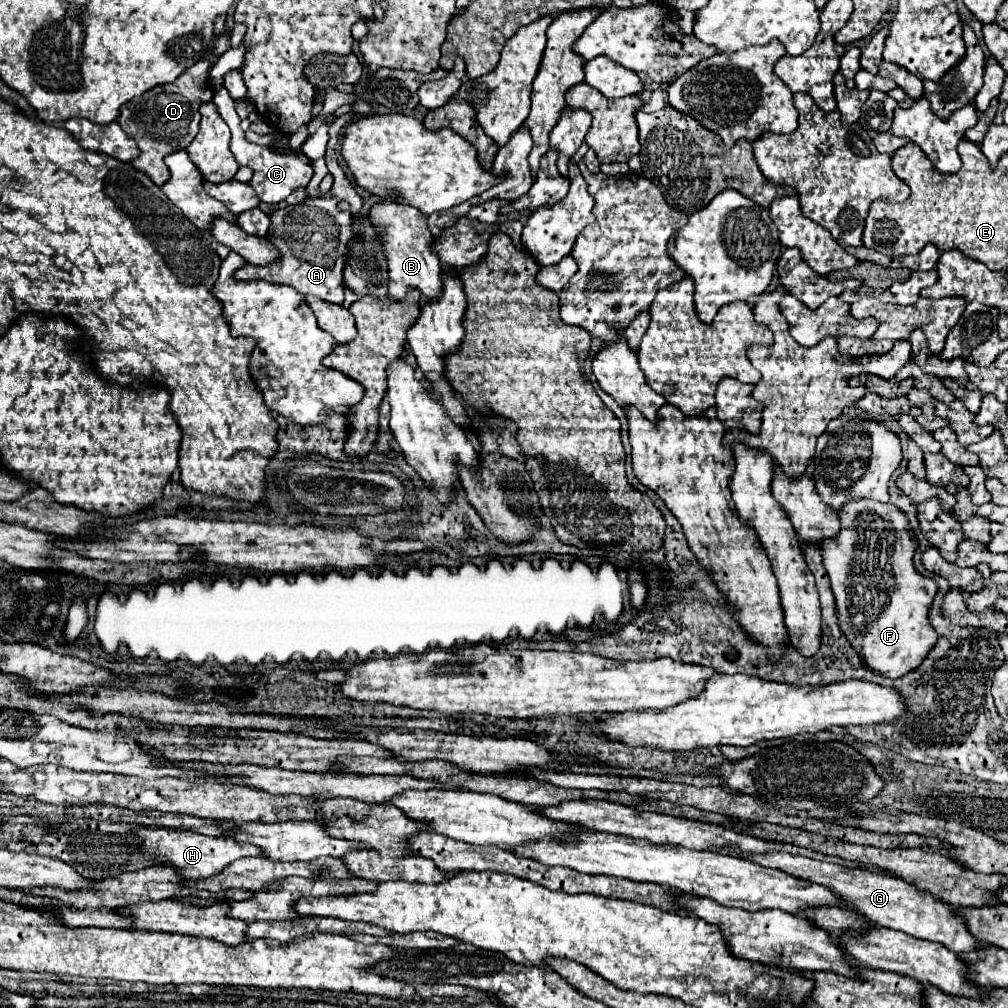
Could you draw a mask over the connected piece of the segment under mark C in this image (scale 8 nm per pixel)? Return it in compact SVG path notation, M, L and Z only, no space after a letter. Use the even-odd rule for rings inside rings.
M221 86L215 90L213 96L213 104L217 106L221 118L225 120L225 124L229 126L231 131L231 144L229 150L235 154L235 160L239 162L239 166L249 166L253 170L253 178L251 178L251 186L255 188L257 196L267 202L267 204L279 204L283 202L291 192L295 192L297 188L305 188L309 184L309 180L313 178L313 166L311 160L303 154L287 155L277 154L273 152L269 146L257 146L257 144L249 144L243 136L243 130L240 127L241 119L235 110L235 100L229 96L229 92Z

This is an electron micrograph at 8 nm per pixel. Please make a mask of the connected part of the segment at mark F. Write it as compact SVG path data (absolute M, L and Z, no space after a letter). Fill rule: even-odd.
M873 500L849 502L849 506L841 510L839 520L841 532L837 538L831 538L821 546L823 564L831 578L831 590L835 594L839 628L855 652L863 658L867 668L879 672L885 678L901 678L919 668L937 642L937 634L927 618L931 602L937 594L937 582L921 576L915 570L913 554L917 550L917 540L909 530L907 516L897 506Z

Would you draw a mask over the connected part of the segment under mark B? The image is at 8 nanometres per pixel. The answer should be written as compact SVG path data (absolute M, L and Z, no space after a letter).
M383 198L371 210L371 222L379 226L379 234L389 262L389 298L401 302L409 288L417 288L427 302L437 302L443 292L443 266L433 252L433 236L427 228L427 214L405 204L397 204L391 198Z

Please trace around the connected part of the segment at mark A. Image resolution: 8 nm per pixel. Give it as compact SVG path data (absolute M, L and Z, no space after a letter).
M315 198L295 206L279 208L271 214L267 238L281 250L281 260L269 266L245 264L237 270L239 280L265 280L295 288L303 296L315 296L331 304L343 304L345 286L341 282L341 266L345 266L345 250L353 240L351 212L339 208L339 198Z

